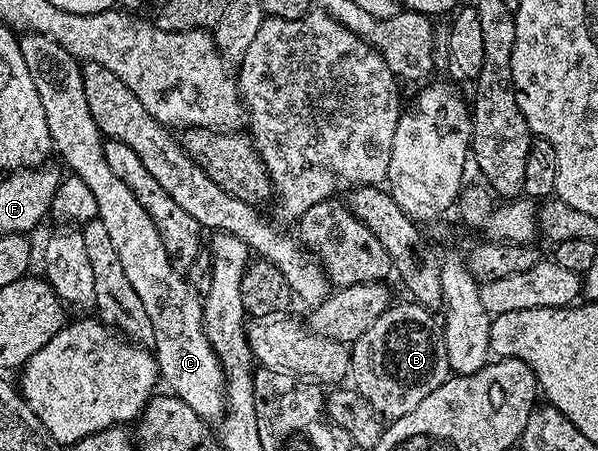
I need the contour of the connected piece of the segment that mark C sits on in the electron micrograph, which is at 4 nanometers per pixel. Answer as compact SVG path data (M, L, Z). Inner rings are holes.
M24 32L19 35L19 40L26 68L30 68L38 100L42 100L42 109L46 112L46 128L50 128L53 151L57 155L60 153L61 160L69 166L67 169L85 181L93 193L98 204L96 218L106 227L118 252L122 272L126 272L126 280L130 280L134 292L138 292L138 300L142 300L146 316L150 316L151 345L163 385L168 385L165 387L171 393L190 404L200 418L223 419L226 413L224 370L210 340L206 340L201 295L172 265L166 244L162 244L162 236L150 212L138 204L138 196L126 188L124 181L110 172L104 155L105 139L94 124L94 116L90 116L90 107L86 104L81 63L66 52L58 40L50 40L50 36Z

